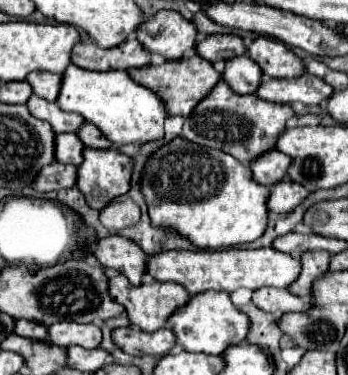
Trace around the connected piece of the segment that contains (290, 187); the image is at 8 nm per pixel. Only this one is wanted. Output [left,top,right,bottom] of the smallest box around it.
[266,179,308,215]

